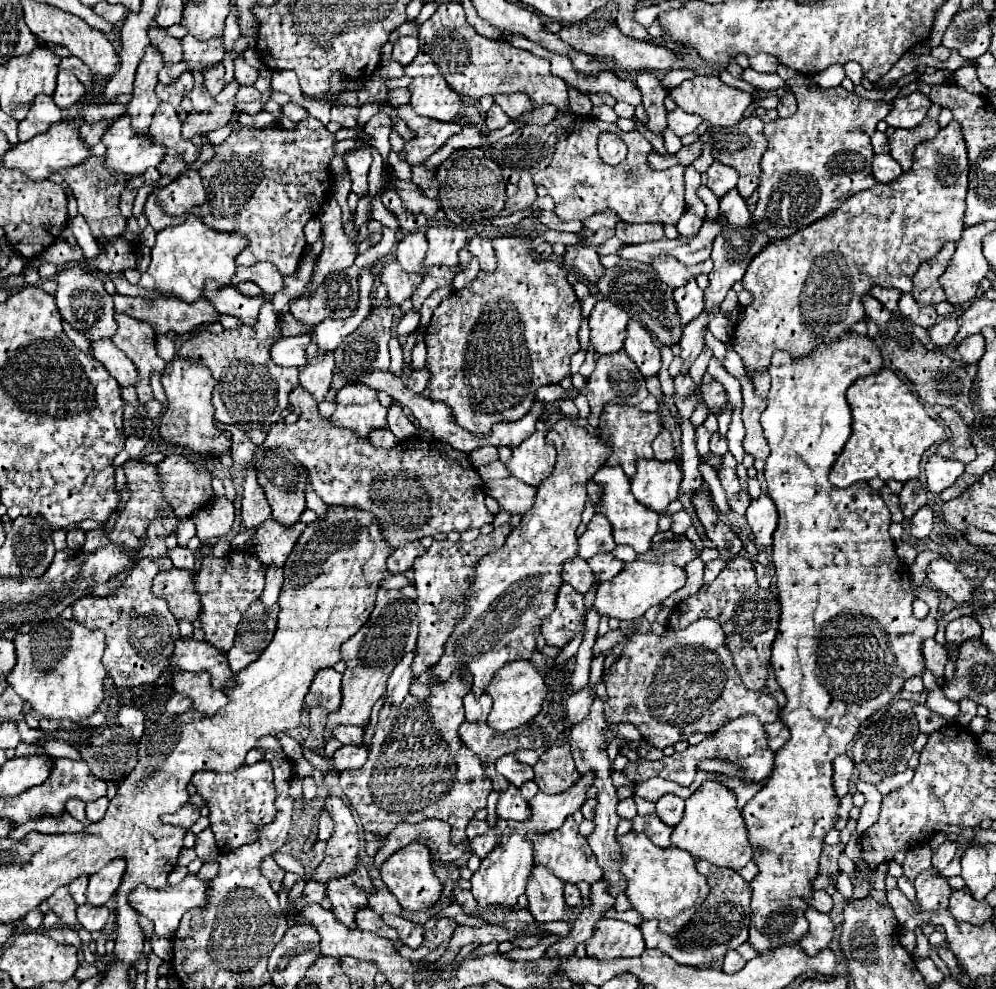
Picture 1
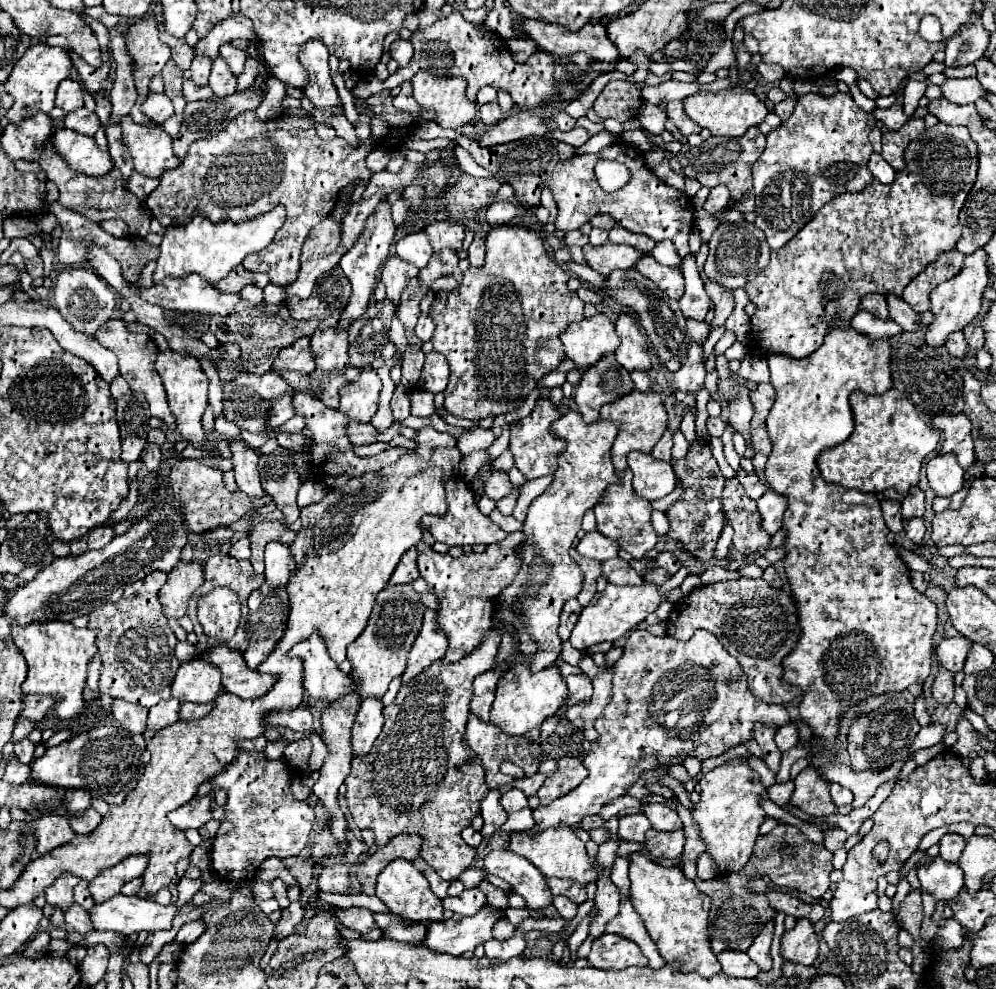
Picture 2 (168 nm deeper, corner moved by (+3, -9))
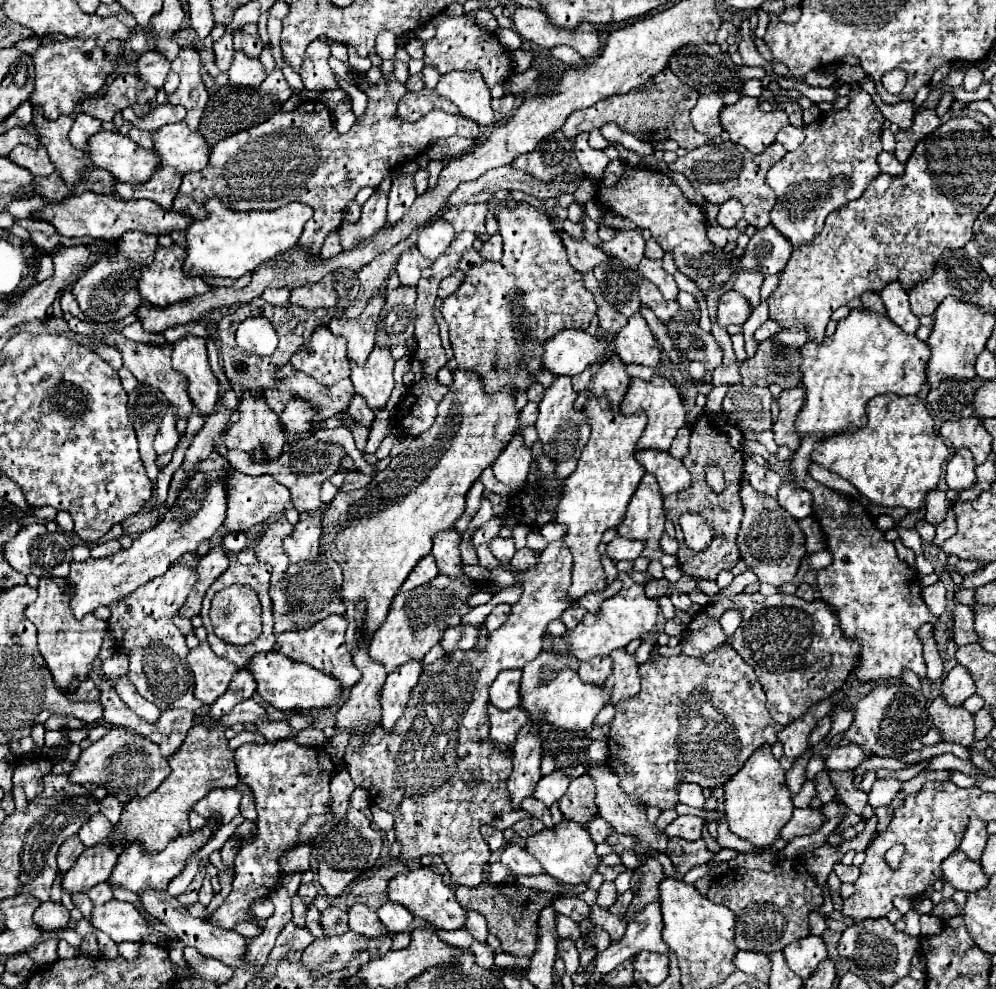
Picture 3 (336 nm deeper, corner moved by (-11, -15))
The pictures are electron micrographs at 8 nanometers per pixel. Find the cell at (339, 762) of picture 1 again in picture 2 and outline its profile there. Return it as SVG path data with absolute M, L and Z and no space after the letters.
M364 698L358 710L358 718L352 730L352 750L354 756L364 756L370 752L374 740L380 736L384 716L382 716L382 700L378 698Z

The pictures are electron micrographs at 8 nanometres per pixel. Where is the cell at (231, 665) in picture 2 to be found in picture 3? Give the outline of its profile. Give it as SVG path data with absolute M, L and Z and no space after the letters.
M260 652L254 654L252 660L244 666L254 680L256 680L256 692L262 696L264 702L278 710L288 710L288 708L324 708L324 706L336 706L340 698L340 684L328 674L322 674L306 664L292 662L286 656L278 652Z

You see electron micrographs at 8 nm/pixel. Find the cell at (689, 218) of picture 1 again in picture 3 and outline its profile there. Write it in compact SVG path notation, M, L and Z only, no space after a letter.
M730 290L718 300L716 324L724 326L724 328L730 324L744 324L746 318L750 316L750 312L752 310L748 308L748 302L744 300L744 296Z

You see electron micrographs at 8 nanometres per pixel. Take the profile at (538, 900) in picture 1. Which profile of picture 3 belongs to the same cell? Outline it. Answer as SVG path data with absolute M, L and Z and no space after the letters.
M508 844L504 850L502 850L502 856L500 856L500 862L514 874L514 876L538 876L538 874L544 874L544 868L542 864L532 858L522 846L518 844Z

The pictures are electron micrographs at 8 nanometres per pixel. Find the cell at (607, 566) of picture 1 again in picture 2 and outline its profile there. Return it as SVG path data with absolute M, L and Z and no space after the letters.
M612 558L612 560L606 560L602 564L602 572L608 576L608 580L612 584L642 584L644 580L630 568L628 562L624 562L622 558Z

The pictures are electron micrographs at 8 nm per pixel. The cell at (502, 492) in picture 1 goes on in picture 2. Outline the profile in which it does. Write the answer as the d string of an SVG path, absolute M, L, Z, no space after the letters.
M492 470L490 478L486 480L484 484L484 492L492 498L492 500L500 500L504 498L506 494L510 494L512 490L512 484L508 480L508 474L502 472L502 470Z

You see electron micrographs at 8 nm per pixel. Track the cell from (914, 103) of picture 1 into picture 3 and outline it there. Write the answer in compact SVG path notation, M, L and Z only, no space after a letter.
M878 94L872 96L872 100L876 102L878 110L884 114L886 120L890 120L892 124L896 124L898 128L902 130L908 130L912 128L912 120L914 120L914 112L916 112L916 106L914 102L900 102L900 104L886 104L880 100Z

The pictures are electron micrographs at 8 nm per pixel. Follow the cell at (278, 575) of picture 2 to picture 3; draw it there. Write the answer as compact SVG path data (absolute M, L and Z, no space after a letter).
M322 508L316 512L316 516L304 516L304 512L302 512L300 522L294 526L292 536L284 540L284 552L290 560L290 564L298 564L300 560L318 558L320 532L322 532L320 512L322 512Z

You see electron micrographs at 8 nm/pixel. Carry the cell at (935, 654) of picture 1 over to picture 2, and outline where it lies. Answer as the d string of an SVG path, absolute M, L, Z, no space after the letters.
M938 666L938 676L932 684L932 696L938 704L950 704L954 700L954 674L948 674L942 666Z

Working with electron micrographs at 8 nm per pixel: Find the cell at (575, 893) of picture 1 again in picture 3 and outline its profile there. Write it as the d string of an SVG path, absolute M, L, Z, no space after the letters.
M560 896L552 902L552 908L568 918L572 918L574 922L580 922L580 920L586 920L590 916L590 906L580 900L580 898L568 898L568 896Z

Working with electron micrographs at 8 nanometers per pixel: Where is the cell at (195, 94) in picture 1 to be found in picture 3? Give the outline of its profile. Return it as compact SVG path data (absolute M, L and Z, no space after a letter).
M224 34L218 42L214 42L214 56L216 56L216 66L220 72L228 72L232 58L234 58L234 48L232 48L232 36Z

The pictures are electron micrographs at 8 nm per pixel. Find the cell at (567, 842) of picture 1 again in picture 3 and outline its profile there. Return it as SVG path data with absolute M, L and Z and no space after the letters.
M562 824L554 826L552 830L542 830L526 840L526 850L542 864L546 874L558 878L564 884L588 884L592 874L598 868L598 856L596 856L596 844L590 838L590 834L578 824Z

